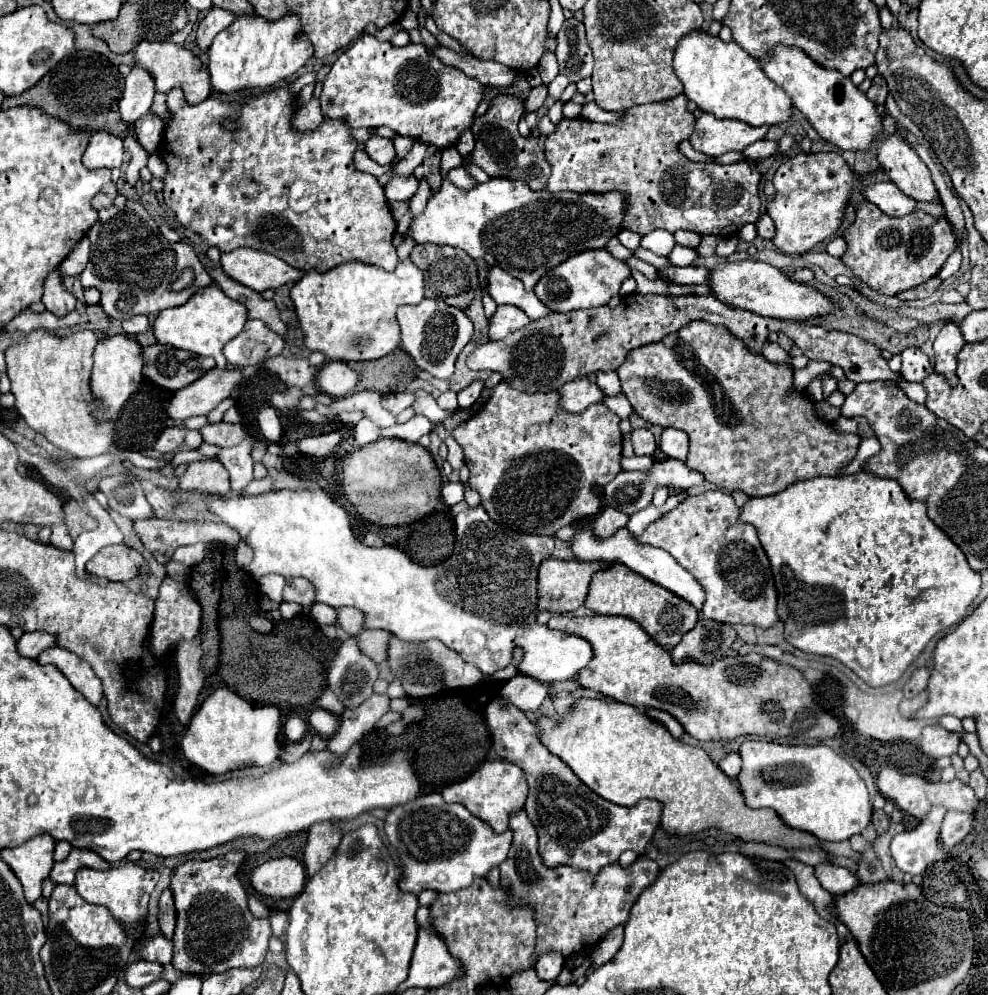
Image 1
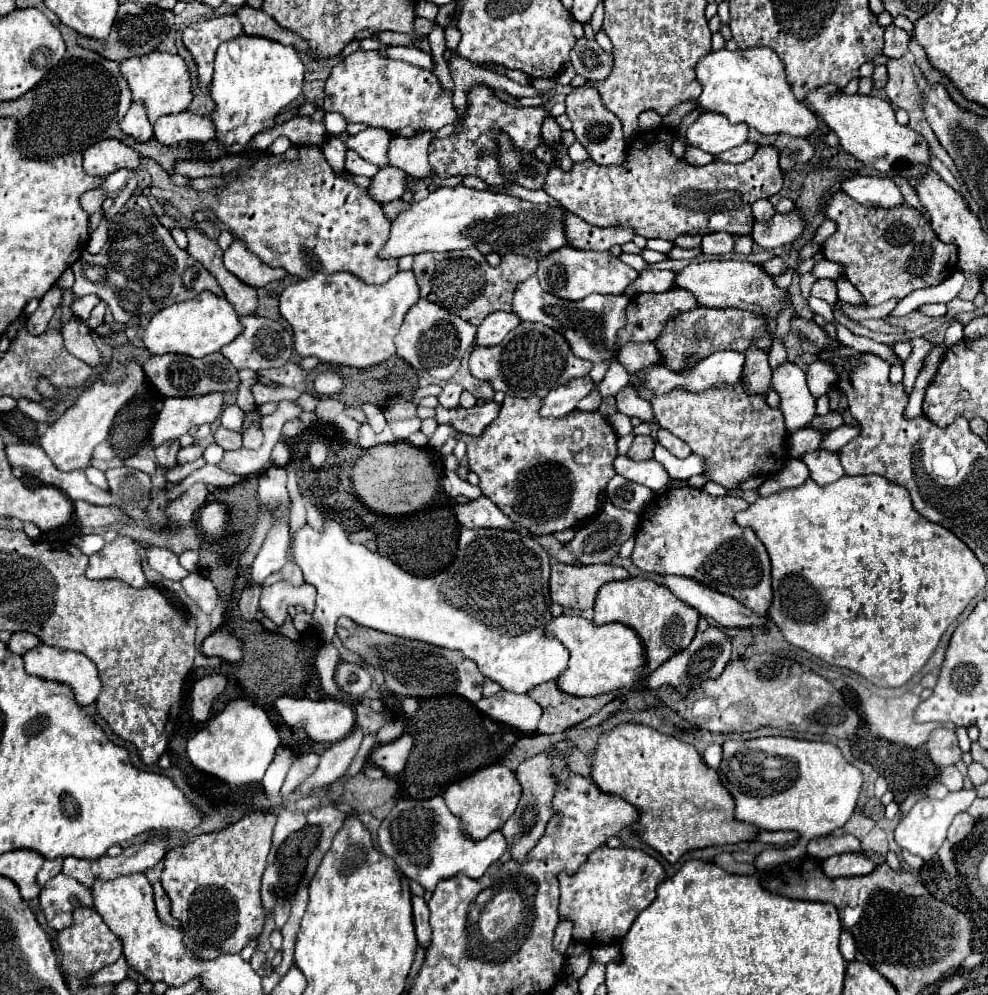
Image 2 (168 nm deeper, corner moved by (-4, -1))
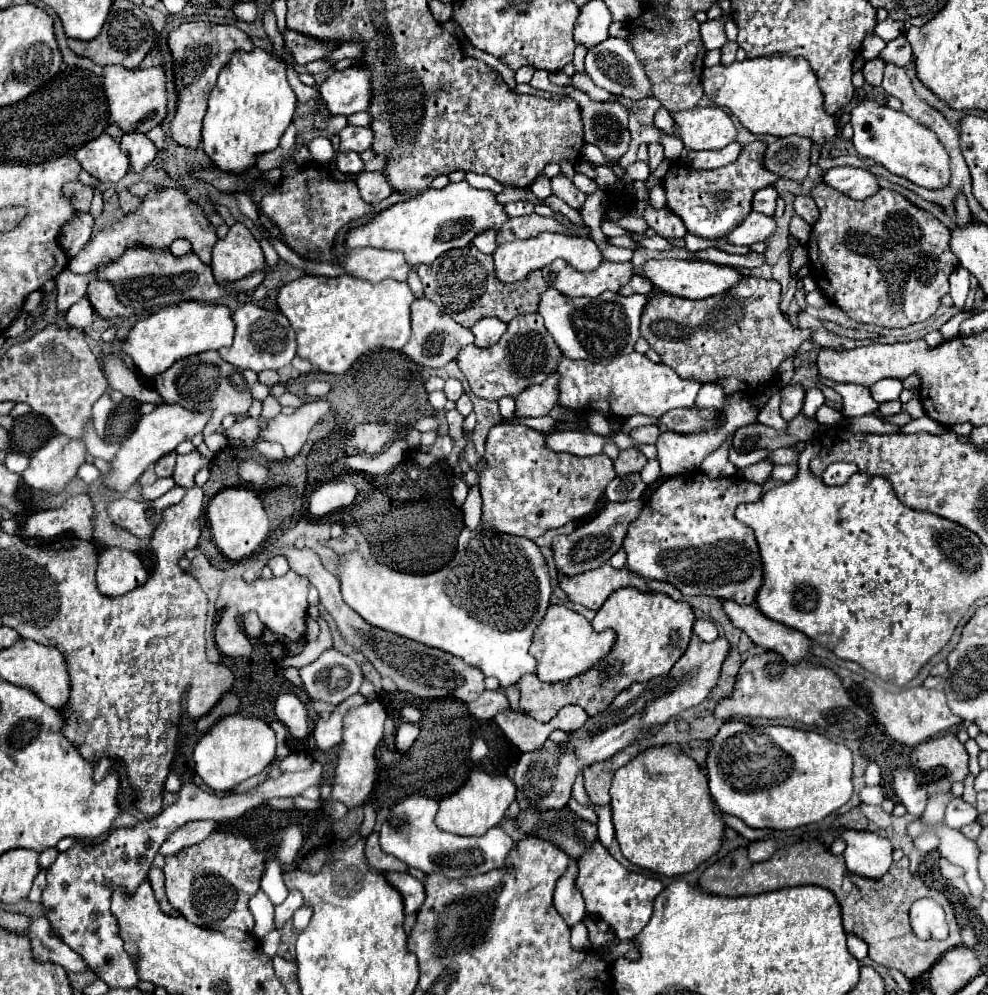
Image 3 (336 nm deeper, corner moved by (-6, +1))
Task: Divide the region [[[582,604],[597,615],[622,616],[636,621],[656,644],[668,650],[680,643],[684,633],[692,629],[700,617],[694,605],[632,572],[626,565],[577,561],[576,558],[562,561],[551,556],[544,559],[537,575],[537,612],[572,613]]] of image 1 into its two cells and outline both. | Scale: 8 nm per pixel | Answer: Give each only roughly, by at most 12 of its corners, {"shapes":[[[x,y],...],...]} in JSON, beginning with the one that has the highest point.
{"shapes":[[[544,559],[537,612],[576,611],[604,561]],[[617,562],[583,604],[636,621],[668,650],[700,617],[685,599]]]}

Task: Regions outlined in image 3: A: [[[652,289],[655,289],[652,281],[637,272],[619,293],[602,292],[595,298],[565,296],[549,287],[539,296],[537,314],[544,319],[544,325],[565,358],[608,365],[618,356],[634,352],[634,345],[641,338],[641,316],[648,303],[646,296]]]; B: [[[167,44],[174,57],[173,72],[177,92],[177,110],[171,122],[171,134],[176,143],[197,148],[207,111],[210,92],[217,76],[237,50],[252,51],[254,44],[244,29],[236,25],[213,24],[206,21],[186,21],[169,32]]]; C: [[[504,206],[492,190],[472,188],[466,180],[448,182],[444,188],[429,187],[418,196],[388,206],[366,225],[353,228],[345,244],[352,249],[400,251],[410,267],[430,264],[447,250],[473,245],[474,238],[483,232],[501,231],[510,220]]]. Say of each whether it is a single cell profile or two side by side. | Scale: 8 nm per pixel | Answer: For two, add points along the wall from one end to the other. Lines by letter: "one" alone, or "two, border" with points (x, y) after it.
A: two, border (619, 293), (623, 295), (642, 293), (645, 296)
B: one
C: one

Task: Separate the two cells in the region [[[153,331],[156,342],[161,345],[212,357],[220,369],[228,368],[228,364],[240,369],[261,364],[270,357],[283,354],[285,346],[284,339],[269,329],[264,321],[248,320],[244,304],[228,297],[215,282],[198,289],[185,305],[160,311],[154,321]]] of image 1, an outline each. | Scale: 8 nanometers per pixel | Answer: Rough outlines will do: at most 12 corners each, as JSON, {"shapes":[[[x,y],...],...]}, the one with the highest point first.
{"shapes":[[[212,282],[160,311],[156,342],[229,363],[224,346],[248,321]],[[249,319],[224,346],[243,369],[283,354],[284,339],[264,321]]]}

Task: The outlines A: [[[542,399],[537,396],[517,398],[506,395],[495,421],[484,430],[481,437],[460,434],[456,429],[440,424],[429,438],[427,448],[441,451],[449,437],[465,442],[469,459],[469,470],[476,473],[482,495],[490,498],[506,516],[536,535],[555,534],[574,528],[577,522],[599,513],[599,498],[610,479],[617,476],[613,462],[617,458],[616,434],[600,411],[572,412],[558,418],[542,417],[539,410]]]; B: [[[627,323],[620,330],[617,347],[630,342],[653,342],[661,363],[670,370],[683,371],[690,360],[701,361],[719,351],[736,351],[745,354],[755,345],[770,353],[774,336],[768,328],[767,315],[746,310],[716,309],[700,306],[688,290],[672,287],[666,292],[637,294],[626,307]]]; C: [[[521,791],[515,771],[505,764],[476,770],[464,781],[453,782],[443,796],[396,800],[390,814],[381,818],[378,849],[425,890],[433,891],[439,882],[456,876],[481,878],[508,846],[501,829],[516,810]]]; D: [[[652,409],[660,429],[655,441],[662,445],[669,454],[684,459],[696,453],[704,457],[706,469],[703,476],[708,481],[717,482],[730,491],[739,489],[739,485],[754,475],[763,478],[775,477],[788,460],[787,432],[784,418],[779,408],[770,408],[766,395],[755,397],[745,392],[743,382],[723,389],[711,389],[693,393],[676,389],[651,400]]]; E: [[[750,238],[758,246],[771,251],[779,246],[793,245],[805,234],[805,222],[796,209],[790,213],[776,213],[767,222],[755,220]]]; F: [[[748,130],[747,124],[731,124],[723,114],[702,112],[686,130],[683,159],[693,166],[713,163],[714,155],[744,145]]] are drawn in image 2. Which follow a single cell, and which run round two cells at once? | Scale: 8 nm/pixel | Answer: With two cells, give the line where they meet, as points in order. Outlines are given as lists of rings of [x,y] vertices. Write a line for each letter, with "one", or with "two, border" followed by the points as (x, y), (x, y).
A: one
B: two, border (699, 305), (673, 317), (662, 328), (655, 342)
C: two, border (443, 796), (447, 807), (459, 819), (459, 828), (474, 841), (500, 830)
D: two, border (660, 428), (668, 429), (682, 439), (692, 453)
E: one
F: two, border (686, 141), (700, 147), (713, 155)

